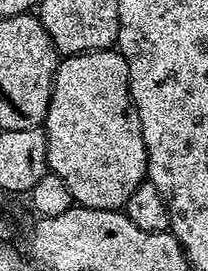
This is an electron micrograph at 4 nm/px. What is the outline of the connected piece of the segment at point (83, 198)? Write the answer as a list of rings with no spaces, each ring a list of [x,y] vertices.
[[[120,51],[80,52],[78,56],[65,56],[58,63],[43,131],[47,138],[49,171],[63,178],[67,190],[71,190],[74,205],[95,210],[121,210],[138,186],[146,183],[147,150],[129,89],[129,67]]]

